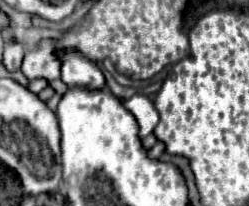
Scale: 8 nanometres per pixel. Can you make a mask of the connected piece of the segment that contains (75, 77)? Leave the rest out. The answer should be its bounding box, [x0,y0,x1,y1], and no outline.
[55,49,105,87]

